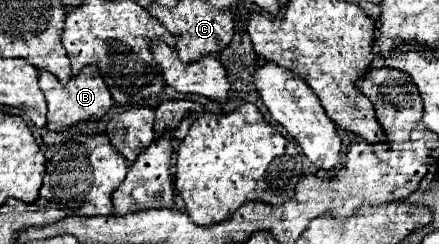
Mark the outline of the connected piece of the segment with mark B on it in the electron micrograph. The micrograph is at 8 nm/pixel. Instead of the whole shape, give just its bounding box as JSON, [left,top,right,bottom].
[38,65,114,131]

